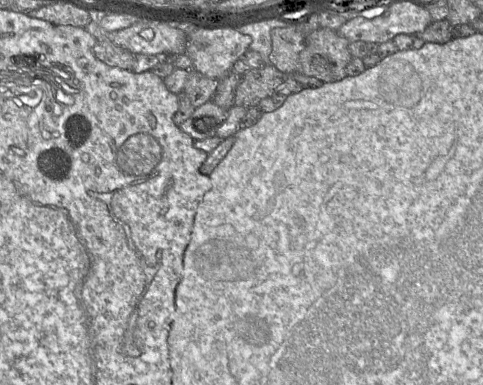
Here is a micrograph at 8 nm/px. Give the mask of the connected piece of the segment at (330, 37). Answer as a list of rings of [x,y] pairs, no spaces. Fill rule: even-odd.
[[[320,28],[307,33],[298,72],[323,83],[342,80],[347,76],[346,68],[352,59],[349,44],[348,39],[331,29]]]

